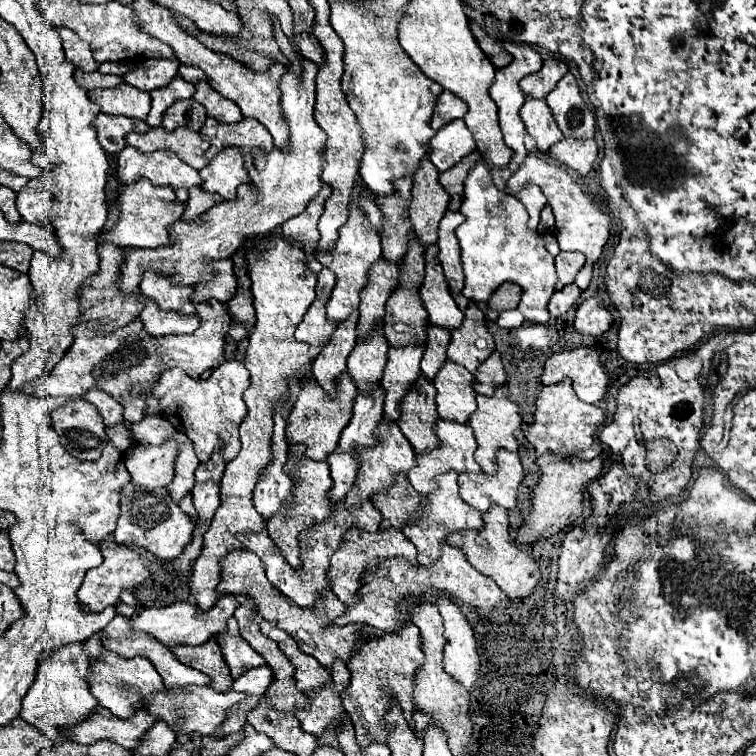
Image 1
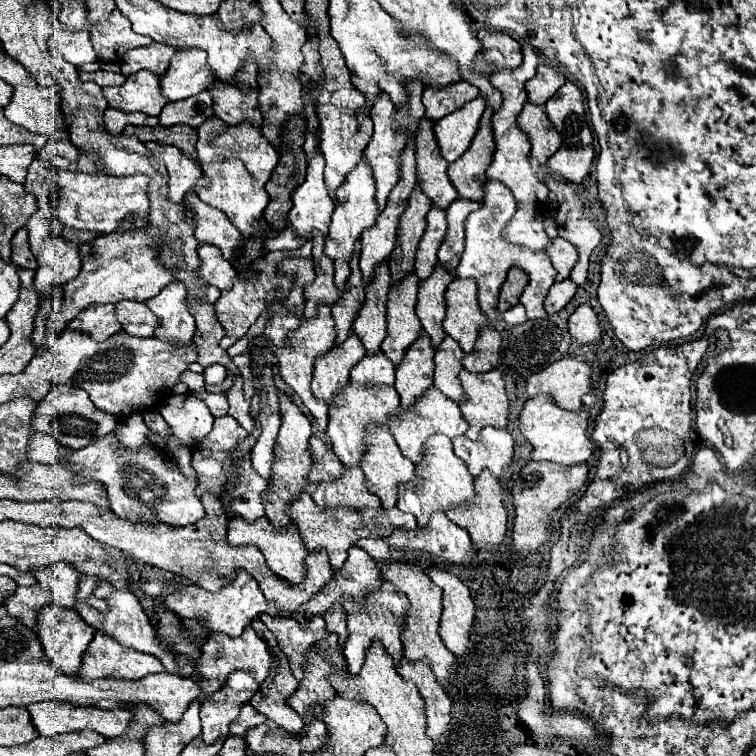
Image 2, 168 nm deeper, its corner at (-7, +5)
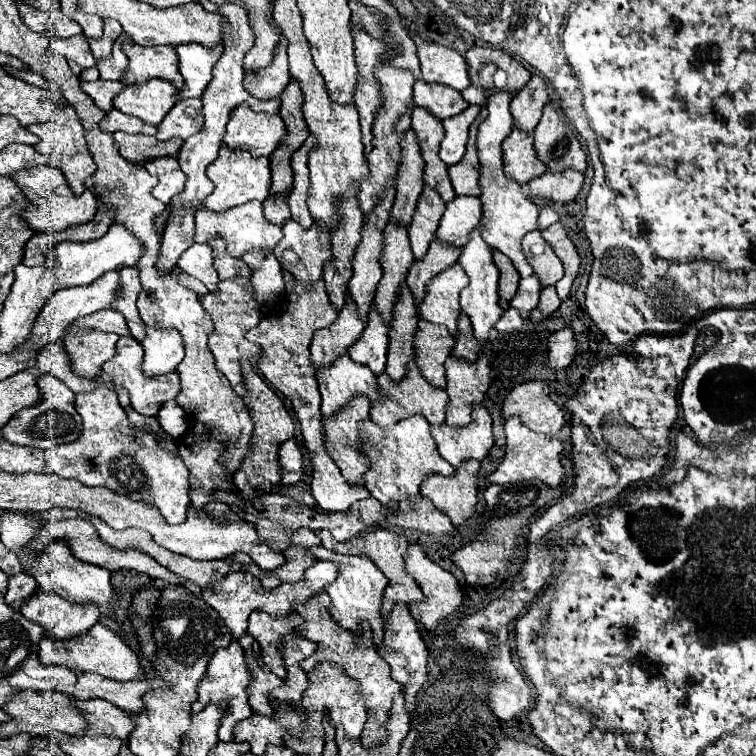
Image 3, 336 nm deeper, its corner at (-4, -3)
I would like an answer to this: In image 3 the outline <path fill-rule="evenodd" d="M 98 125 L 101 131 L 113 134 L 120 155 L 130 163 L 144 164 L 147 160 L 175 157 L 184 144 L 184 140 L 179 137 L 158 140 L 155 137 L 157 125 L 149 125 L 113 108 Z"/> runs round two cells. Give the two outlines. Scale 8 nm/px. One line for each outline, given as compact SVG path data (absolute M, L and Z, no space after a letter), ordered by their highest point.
M113 108L101 119L98 125L101 127L101 131L107 131L111 134L121 131L129 134L155 136L158 132L157 125L149 125L137 117L126 115Z
M121 131L113 133L113 137L122 158L137 164L144 164L147 160L162 157L175 157L184 144L184 140L179 137L162 141L155 136L129 134Z

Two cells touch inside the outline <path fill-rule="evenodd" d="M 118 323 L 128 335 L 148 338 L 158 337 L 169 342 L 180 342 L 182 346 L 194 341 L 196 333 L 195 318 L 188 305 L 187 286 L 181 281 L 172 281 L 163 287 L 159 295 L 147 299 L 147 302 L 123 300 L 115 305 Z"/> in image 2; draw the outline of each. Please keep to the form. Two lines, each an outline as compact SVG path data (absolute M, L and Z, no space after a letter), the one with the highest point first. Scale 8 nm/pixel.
M172 281L159 295L147 299L146 305L158 318L159 326L154 337L180 342L182 346L194 341L196 324L188 305L186 284Z
M123 300L115 305L118 323L128 335L148 338L154 336L159 322L153 311L149 310L146 302Z

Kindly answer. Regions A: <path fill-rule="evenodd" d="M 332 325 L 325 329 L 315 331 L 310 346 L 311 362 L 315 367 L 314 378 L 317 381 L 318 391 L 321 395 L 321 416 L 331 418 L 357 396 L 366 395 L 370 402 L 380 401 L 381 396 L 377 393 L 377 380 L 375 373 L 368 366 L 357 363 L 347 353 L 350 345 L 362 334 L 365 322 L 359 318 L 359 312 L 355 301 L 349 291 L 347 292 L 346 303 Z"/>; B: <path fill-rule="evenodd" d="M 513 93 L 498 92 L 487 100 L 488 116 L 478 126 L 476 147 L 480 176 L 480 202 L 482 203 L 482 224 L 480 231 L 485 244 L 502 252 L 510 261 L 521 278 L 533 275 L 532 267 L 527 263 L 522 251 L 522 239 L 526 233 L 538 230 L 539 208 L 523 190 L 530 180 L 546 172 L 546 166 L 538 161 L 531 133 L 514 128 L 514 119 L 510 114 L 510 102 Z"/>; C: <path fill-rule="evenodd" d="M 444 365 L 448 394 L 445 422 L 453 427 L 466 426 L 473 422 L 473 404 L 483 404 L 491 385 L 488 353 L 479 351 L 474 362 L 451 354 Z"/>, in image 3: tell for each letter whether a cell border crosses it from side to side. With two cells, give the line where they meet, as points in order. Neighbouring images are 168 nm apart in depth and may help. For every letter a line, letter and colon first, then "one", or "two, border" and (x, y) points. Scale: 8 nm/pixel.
A: two, border (346, 353), (340, 354), (329, 365), (315, 368)
B: two, border (513, 127), (500, 146), (502, 170), (520, 186)
C: one

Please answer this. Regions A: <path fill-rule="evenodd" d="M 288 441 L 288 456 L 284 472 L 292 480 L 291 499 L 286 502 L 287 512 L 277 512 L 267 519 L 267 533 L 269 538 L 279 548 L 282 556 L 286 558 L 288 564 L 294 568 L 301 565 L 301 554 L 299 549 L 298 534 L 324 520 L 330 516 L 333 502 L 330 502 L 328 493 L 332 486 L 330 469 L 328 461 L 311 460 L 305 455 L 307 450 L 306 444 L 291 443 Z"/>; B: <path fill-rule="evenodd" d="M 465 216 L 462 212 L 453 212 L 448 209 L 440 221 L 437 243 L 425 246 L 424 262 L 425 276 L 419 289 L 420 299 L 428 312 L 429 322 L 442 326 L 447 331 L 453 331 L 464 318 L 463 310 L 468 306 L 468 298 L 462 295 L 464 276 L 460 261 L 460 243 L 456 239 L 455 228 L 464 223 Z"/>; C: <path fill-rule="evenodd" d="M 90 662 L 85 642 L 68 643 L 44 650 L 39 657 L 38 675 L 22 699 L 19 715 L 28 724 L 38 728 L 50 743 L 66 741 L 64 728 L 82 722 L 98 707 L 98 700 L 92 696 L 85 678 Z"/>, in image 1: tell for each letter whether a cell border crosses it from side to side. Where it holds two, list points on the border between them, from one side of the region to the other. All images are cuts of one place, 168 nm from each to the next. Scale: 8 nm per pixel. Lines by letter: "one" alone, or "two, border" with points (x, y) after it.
A: one
B: two, border (437, 243), (437, 259), (449, 294), (456, 305), (462, 310)
C: one

